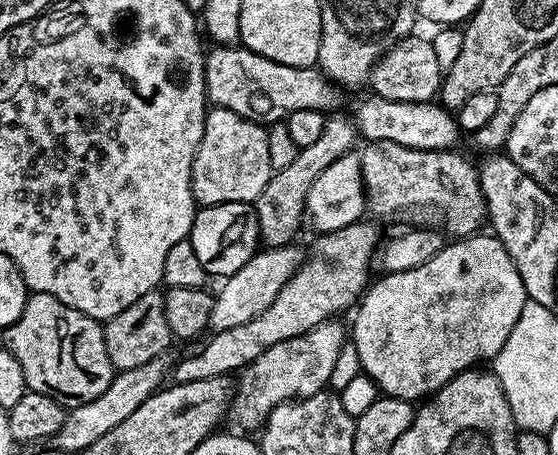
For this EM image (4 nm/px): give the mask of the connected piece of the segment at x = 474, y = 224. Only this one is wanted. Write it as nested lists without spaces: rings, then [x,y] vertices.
[[[370,141],[361,152],[359,161],[363,171],[363,187],[367,194],[367,208],[375,216],[399,216],[402,212],[428,212],[443,220],[442,227],[452,237],[474,236],[487,220],[487,203],[479,185],[479,169],[476,161],[466,160],[459,150],[417,150],[397,146],[397,142]]]

